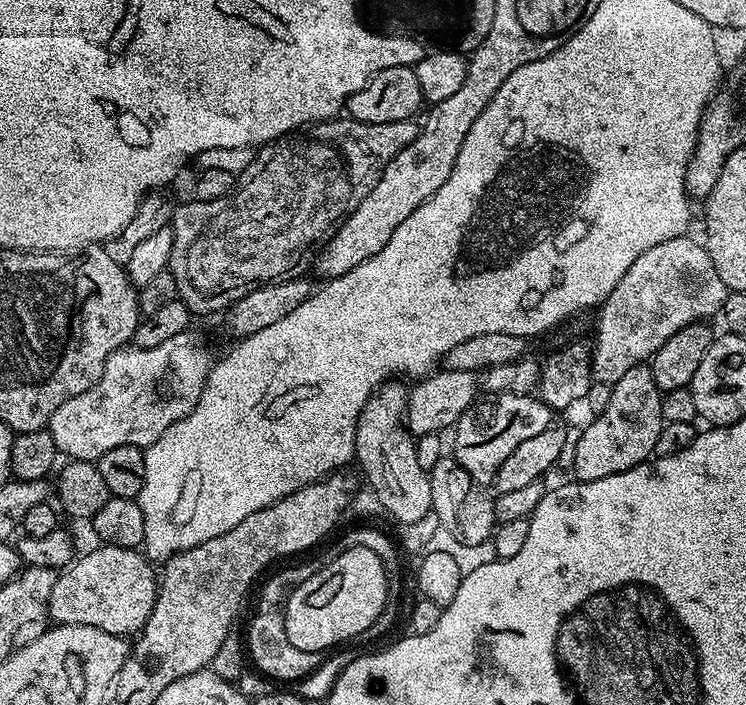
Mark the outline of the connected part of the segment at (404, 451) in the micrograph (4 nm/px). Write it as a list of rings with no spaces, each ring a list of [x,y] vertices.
[[[392,383],[381,384],[360,411],[354,460],[360,463],[377,505],[384,507],[401,525],[416,522],[432,511],[432,481],[430,473],[418,466],[416,440],[405,424],[409,389]]]

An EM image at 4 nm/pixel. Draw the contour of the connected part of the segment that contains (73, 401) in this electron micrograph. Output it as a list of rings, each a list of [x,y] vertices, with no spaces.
[[[189,330],[182,334],[174,334],[167,342],[149,348],[125,346],[117,348],[108,355],[104,369],[94,386],[58,406],[47,422],[47,430],[54,438],[54,446],[61,457],[68,460],[99,460],[106,450],[114,450],[114,446],[136,444],[139,448],[147,448],[149,444],[170,430],[174,422],[186,418],[190,410],[198,402],[204,389],[208,372],[212,369],[214,356],[208,353],[208,348]]]

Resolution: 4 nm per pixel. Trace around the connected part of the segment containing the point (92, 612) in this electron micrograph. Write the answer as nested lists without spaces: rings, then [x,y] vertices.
[[[101,543],[96,547],[100,548],[86,553],[82,558],[80,556],[57,575],[54,590],[50,590],[48,619],[56,626],[61,624],[94,626],[98,630],[106,630],[106,634],[131,637],[133,634],[139,633],[150,618],[158,591],[157,573],[156,576],[152,573],[151,566],[153,567],[153,565],[143,551],[106,543]]]

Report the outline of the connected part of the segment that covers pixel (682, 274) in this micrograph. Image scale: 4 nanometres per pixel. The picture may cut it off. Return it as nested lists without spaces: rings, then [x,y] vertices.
[[[685,234],[678,238],[670,238],[658,246],[650,246],[650,250],[642,253],[634,262],[634,266],[630,266],[630,270],[626,270],[626,274],[622,274],[618,286],[614,286],[612,293],[599,305],[600,317],[596,320],[596,340],[594,339],[592,344],[592,374],[595,379],[614,385],[618,382],[618,378],[622,378],[622,374],[626,374],[626,370],[630,370],[635,364],[651,361],[653,354],[662,346],[662,342],[666,342],[666,338],[678,334],[678,330],[682,330],[691,324],[711,321],[711,316],[713,318],[719,317],[722,306],[728,297],[728,287],[722,282],[722,278],[718,278],[718,270],[714,270],[714,262],[710,258],[707,247],[701,241],[699,244],[698,241],[691,240],[690,237],[691,235]]]

